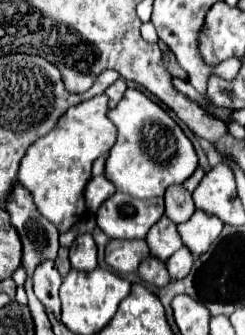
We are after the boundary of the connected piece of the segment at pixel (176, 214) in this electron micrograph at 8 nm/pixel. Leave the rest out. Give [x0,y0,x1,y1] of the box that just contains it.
[165,184,195,224]

